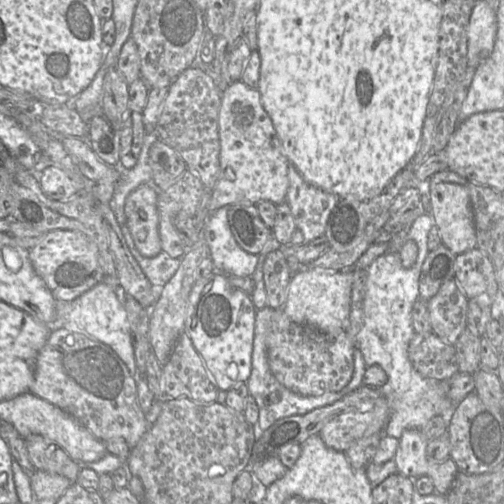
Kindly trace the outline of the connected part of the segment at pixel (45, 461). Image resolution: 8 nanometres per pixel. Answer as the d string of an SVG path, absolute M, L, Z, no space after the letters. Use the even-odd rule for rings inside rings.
M30 434L24 441L35 470L62 475L75 483L81 467L60 446L39 434Z

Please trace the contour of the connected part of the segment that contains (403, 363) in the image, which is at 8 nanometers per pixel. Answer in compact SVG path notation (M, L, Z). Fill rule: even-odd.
M429 212L416 218L407 234L407 240L416 242L419 252L415 264L404 267L399 252L386 252L376 258L367 268L365 295L363 299L364 324L355 338L366 367L379 365L388 380L380 388L387 399L390 413L385 434L400 438L406 429L419 429L435 416L451 418L458 403L448 397L448 384L445 380L427 378L414 369L408 358L408 345L415 330L412 324L412 309L419 299L419 277L421 266L429 252L428 233L435 226Z

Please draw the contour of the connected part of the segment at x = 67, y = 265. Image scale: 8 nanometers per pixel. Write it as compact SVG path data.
M54 230L45 233L42 239L29 249L29 257L35 272L43 279L57 301L72 301L103 279L96 247L86 235L79 231Z

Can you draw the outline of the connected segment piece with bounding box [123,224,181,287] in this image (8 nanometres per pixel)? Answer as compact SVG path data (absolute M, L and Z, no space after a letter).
M127 224L126 229L123 228L123 231L128 247L147 279L154 287L164 287L164 285L176 273L180 265L181 259L173 258L164 251L161 251L155 257L146 258L142 256L136 249Z

